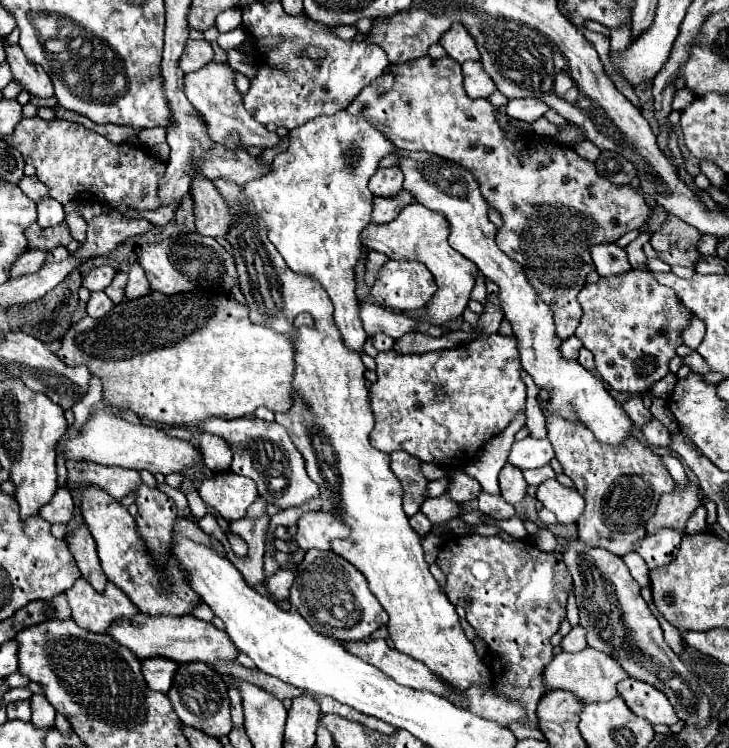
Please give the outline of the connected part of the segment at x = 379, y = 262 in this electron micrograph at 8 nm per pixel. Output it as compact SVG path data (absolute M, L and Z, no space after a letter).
M369 252L369 256L367 256L367 276L365 276L365 282L369 284L369 286L373 286L373 282L375 282L375 278L377 278L377 272L381 270L381 266L387 262L389 258L387 256L383 256L383 254L379 254L379 252Z

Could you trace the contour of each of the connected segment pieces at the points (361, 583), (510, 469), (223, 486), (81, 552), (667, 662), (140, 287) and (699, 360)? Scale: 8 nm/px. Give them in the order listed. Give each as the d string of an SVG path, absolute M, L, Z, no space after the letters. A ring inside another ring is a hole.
M309 550L305 554L295 570L289 600L315 632L335 640L365 640L377 628L387 626L387 612L371 594L365 576L331 550Z
M505 464L499 472L499 486L501 486L501 496L509 504L517 504L525 498L527 492L527 482L523 480L523 474L519 468L513 464Z
M219 472L201 484L199 496L225 520L233 522L245 518L247 508L257 498L257 488L251 478L239 476L235 472Z
M87 526L77 528L75 532L71 532L71 536L65 538L71 554L77 560L77 566L83 574L83 578L97 590L103 592L105 584L107 584L107 576L101 570L101 562L97 558L97 548L95 548L95 540L89 534Z
M581 540L567 542L563 558L575 582L575 600L581 626L587 630L589 646L607 652L627 670L629 676L663 690L683 724L707 728L707 720L711 720L709 698L679 656L665 644L663 630L647 602L641 598L641 586L631 578L625 562L603 548L593 548Z
M133 264L129 270L129 282L125 288L125 296L127 298L139 298L139 296L147 296L147 292L151 292L145 272L139 264Z
M693 352L691 356L687 356L687 358L685 358L685 364L691 366L691 370L693 370L693 372L699 372L699 374L707 374L707 372L711 372L709 364L705 362L705 358L703 358L699 352Z

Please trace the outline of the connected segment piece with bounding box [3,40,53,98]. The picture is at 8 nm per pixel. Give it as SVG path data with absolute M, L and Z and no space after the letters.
M5 42L5 52L7 52L7 64L11 66L13 78L33 96L37 98L49 98L53 96L53 84L49 74L39 66L27 60L27 56L23 54L23 50L19 48L19 44L7 44Z

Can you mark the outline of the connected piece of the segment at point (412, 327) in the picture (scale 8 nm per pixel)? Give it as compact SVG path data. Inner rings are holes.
M361 302L361 320L363 320L365 332L369 336L375 336L375 334L383 332L383 334L397 340L403 334L417 330L417 320L415 318L409 318L407 314L393 312L393 310L387 310L383 306L367 304L367 302Z

